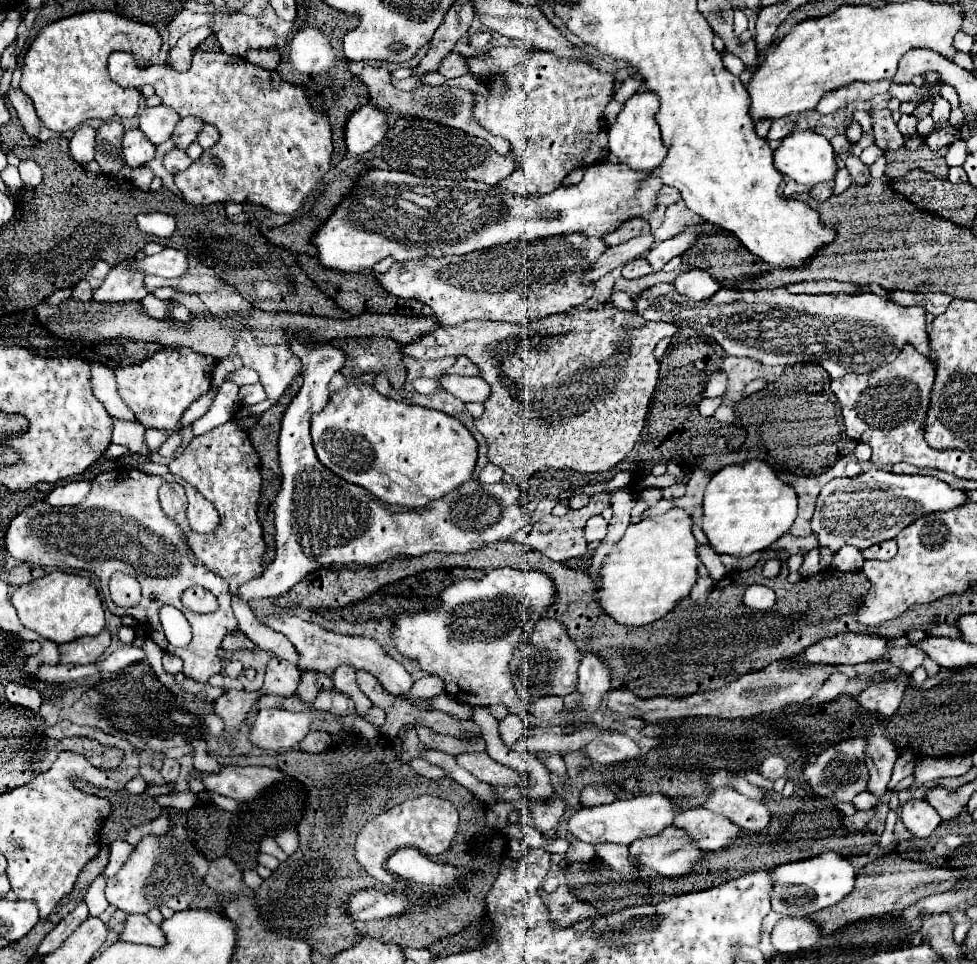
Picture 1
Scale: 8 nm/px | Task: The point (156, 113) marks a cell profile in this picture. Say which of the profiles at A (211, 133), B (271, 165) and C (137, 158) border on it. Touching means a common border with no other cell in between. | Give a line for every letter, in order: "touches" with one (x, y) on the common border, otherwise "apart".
A: apart
B: touches (173, 108)
C: touches (147, 136)

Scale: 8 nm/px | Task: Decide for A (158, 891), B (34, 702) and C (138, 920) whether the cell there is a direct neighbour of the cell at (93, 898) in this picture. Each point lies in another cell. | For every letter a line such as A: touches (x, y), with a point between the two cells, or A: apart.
A: touches (104, 892)
B: apart
C: apart

